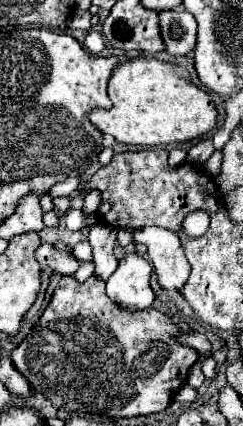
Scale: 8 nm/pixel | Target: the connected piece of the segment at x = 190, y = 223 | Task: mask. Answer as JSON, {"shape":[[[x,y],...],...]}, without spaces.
{"shape":[[[205,211],[190,213],[184,219],[183,231],[190,237],[199,237],[207,231],[209,222],[209,215]]]}

